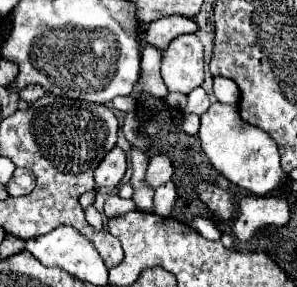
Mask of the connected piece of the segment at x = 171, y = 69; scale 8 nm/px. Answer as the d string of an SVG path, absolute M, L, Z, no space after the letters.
M196 35L176 37L162 57L162 79L170 91L190 93L204 83L204 47Z

